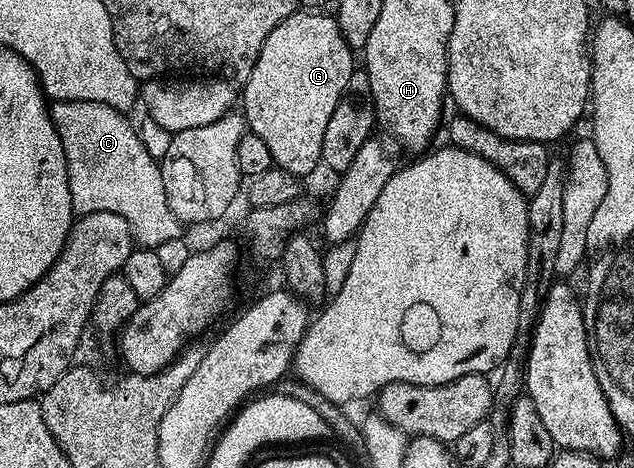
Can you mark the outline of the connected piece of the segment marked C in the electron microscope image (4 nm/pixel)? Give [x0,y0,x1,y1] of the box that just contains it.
[50,101,183,249]

